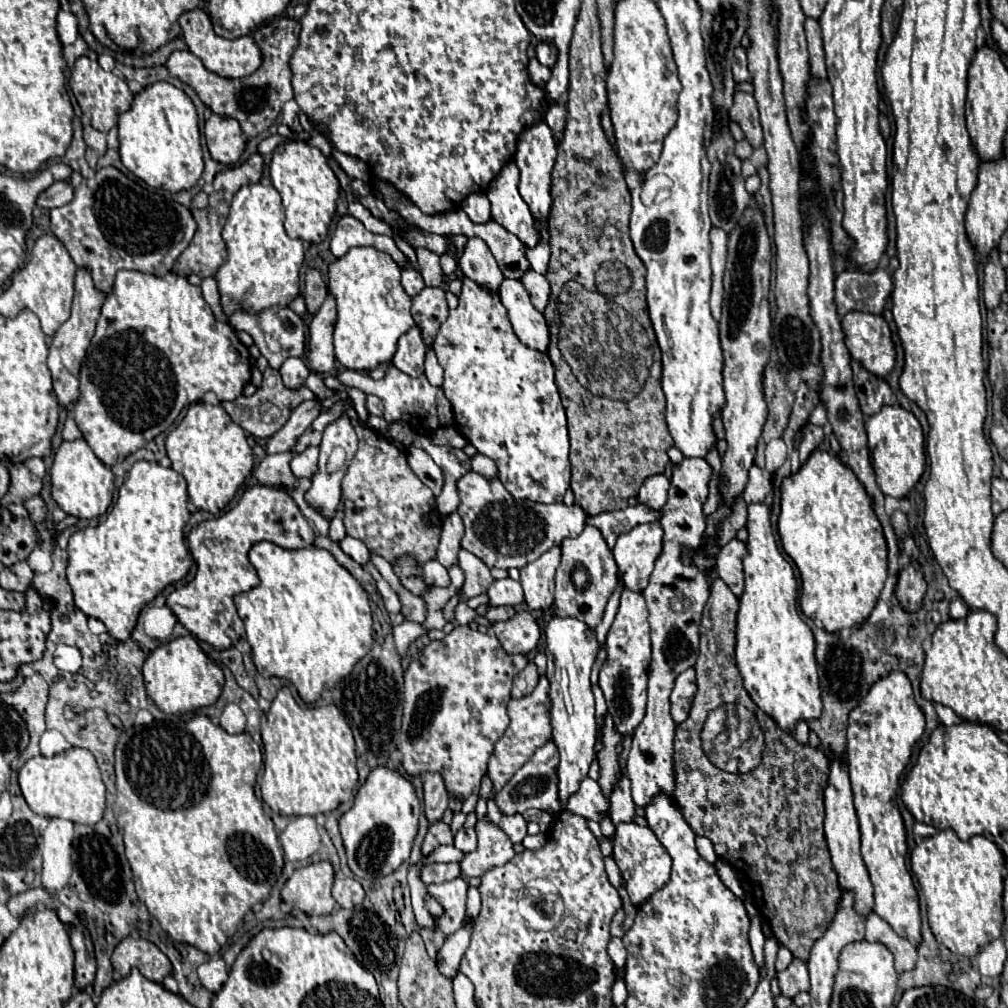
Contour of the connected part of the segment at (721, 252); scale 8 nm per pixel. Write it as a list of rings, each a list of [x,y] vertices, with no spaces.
[[[713,227],[709,233],[711,239],[711,313],[715,321],[719,321],[722,316],[723,302],[723,271],[725,271],[725,261],[727,261],[727,233],[719,227]]]

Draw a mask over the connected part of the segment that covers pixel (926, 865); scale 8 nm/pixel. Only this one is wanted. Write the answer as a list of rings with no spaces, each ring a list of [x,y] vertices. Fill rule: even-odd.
[[[953,829],[939,831],[935,837],[921,839],[911,851],[911,869],[919,879],[919,885],[927,899],[929,927],[935,939],[949,951],[975,957],[977,951],[1001,937],[1003,927],[1003,879],[1005,879],[1005,859],[999,847],[985,835],[975,835],[969,841],[961,841]]]

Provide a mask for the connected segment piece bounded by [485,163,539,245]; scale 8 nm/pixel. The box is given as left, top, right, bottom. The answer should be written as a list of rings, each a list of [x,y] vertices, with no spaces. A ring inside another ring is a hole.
[[[507,163],[485,191],[487,199],[491,201],[491,217],[509,233],[517,235],[525,245],[537,245],[539,233],[527,203],[519,195],[517,185],[519,169],[515,163]]]

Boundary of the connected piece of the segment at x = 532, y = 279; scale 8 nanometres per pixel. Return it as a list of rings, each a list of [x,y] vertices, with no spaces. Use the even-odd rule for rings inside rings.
[[[533,269],[525,271],[523,277],[521,277],[521,283],[525,285],[529,297],[531,297],[531,303],[535,309],[543,311],[545,305],[547,305],[547,299],[549,299],[549,285],[547,285],[547,279],[539,273],[535,273]]]

